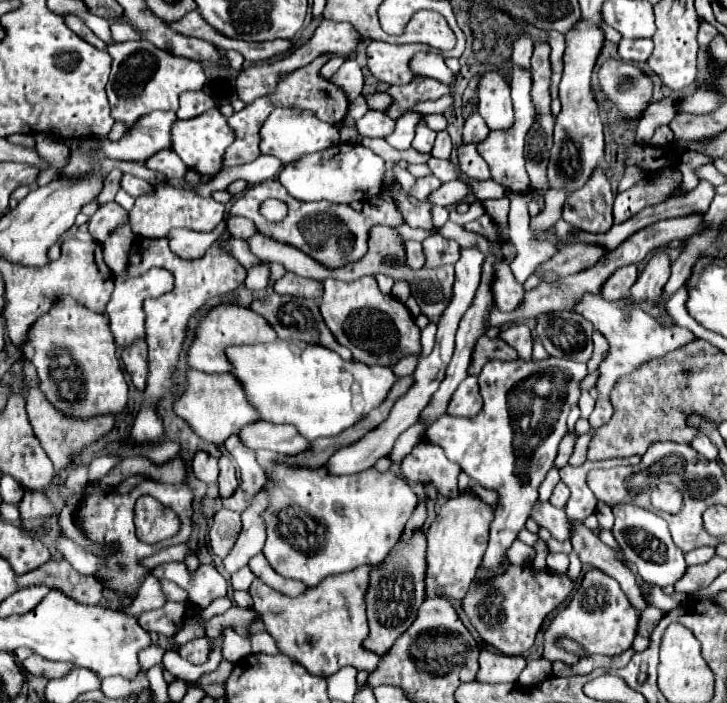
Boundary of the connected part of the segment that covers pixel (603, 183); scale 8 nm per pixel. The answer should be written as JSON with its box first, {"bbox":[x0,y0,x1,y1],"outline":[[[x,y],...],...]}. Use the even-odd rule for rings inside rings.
{"bbox":[562,169,614,233],"outline":[[[596,169],[592,179],[566,199],[562,219],[582,231],[606,233],[614,223],[612,203],[612,187],[604,171]]]}

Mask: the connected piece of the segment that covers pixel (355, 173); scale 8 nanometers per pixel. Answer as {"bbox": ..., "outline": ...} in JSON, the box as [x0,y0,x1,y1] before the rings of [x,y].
{"bbox":[278,143,384,203],"outline":[[[338,143],[324,151],[302,157],[296,165],[284,165],[278,179],[288,189],[288,193],[300,201],[332,201],[332,203],[352,203],[376,197],[384,187],[384,159],[372,149],[358,143]]]}

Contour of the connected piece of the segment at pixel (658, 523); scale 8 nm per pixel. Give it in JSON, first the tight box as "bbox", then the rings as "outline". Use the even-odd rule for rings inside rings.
{"bbox":[612,505,688,587],"outline":[[[614,505],[612,511],[614,511],[614,517],[616,517],[612,533],[614,533],[616,541],[618,541],[618,545],[622,547],[624,557],[632,565],[636,565],[638,575],[642,579],[650,581],[650,583],[660,585],[660,587],[674,585],[686,573],[688,565],[684,561],[682,551],[674,545],[666,521],[656,517],[650,511],[642,509],[642,507],[636,507],[636,505]],[[642,519],[646,519],[646,521],[642,521]]]}

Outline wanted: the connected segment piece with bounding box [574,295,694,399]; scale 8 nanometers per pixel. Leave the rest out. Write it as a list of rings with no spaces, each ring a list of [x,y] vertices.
[[[586,295],[580,305],[574,307],[576,313],[584,315],[588,321],[592,321],[592,325],[604,333],[604,337],[610,343],[610,351],[606,355],[606,359],[600,363],[598,367],[598,381],[596,381],[596,391],[598,391],[598,399],[610,399],[610,393],[616,385],[616,381],[622,375],[628,375],[632,371],[636,371],[642,363],[648,363],[652,359],[660,359],[666,353],[694,341],[694,333],[684,329],[684,327],[660,327],[656,321],[652,321],[652,317],[640,309],[632,309],[630,317],[624,315],[624,305],[626,299],[622,301],[608,301],[600,295]]]

